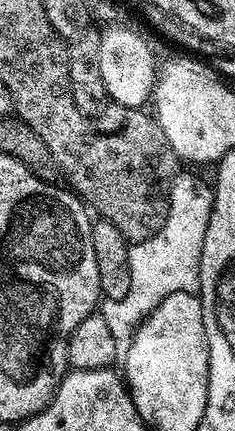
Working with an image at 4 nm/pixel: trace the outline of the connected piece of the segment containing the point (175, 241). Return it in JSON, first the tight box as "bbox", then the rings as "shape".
{"bbox":[102,172,214,351],"shape":[[[177,172],[172,180],[172,195],[168,199],[168,214],[166,223],[150,239],[137,241],[129,248],[130,259],[130,291],[122,295],[122,299],[105,304],[102,312],[106,323],[110,323],[110,331],[114,331],[116,348],[126,351],[130,347],[132,337],[135,336],[138,326],[144,318],[151,317],[152,311],[166,299],[166,295],[175,293],[196,293],[200,287],[200,256],[202,255],[202,243],[206,239],[206,227],[212,218],[212,199],[214,189],[200,177],[192,173]]]}

